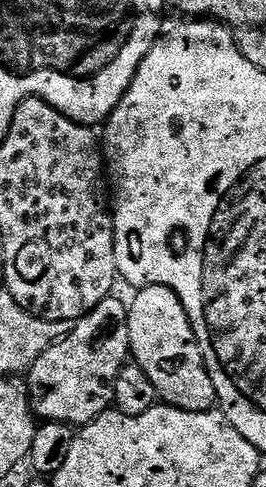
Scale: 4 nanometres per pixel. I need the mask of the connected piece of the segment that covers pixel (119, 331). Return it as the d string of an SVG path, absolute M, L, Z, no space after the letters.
M117 296L104 299L93 312L73 323L66 337L34 361L24 385L30 396L30 409L39 419L81 428L111 409L114 381L127 365L130 353L127 309L127 303Z

